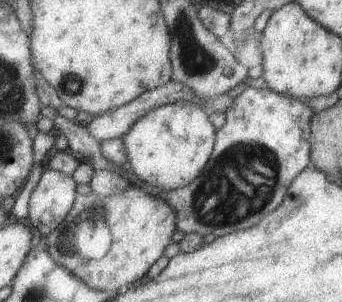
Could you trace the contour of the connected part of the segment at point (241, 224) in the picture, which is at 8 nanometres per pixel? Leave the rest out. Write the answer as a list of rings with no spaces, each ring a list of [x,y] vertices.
[[[248,87],[243,88],[239,94],[237,94],[235,97],[233,97],[233,102],[231,102],[231,106],[227,109],[227,112],[225,112],[225,118],[223,125],[218,129],[215,130],[215,136],[214,136],[214,145],[213,150],[211,151],[211,156],[207,159],[207,164],[203,166],[203,170],[199,172],[199,176],[197,178],[193,178],[187,186],[183,186],[183,188],[178,188],[175,190],[168,190],[168,191],[162,191],[160,188],[149,186],[148,184],[145,184],[145,182],[141,182],[139,178],[135,176],[135,173],[133,173],[125,164],[117,165],[109,160],[103,154],[101,154],[100,150],[100,143],[93,138],[93,136],[89,136],[89,133],[87,130],[85,130],[85,127],[82,125],[79,125],[77,122],[75,122],[74,119],[68,120],[61,116],[57,111],[55,112],[55,116],[52,119],[52,122],[54,124],[54,131],[59,132],[61,135],[65,136],[68,142],[67,152],[70,154],[78,157],[79,159],[89,160],[90,166],[94,170],[106,170],[109,172],[115,172],[115,174],[119,174],[125,182],[129,186],[133,186],[133,188],[139,188],[141,192],[145,192],[147,196],[155,196],[155,198],[159,198],[159,200],[163,200],[163,202],[167,202],[169,206],[171,207],[171,210],[175,212],[175,228],[176,230],[181,230],[183,233],[195,233],[199,234],[199,236],[209,236],[209,234],[212,234],[215,237],[221,237],[223,235],[226,235],[227,233],[232,233],[237,230],[245,230],[246,228],[249,228],[250,226],[255,225],[259,220],[263,218],[263,216],[267,216],[270,212],[273,212],[275,208],[279,206],[279,203],[281,202],[282,198],[285,197],[285,194],[287,192],[288,186],[293,182],[293,178],[301,172],[305,167],[310,165],[310,120],[313,116],[313,110],[307,106],[307,104],[303,103],[302,99],[293,100],[293,98],[290,98],[290,96],[282,95],[281,93],[273,92],[272,90],[265,89],[265,88],[255,88],[255,87]]]

